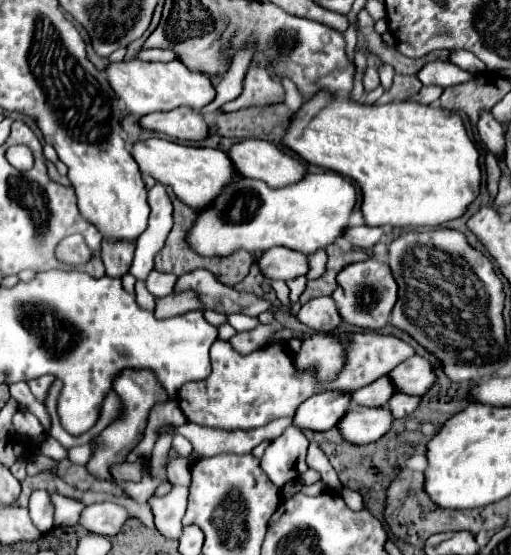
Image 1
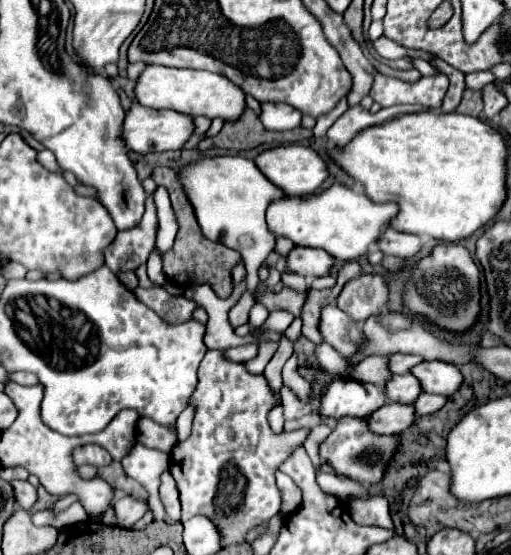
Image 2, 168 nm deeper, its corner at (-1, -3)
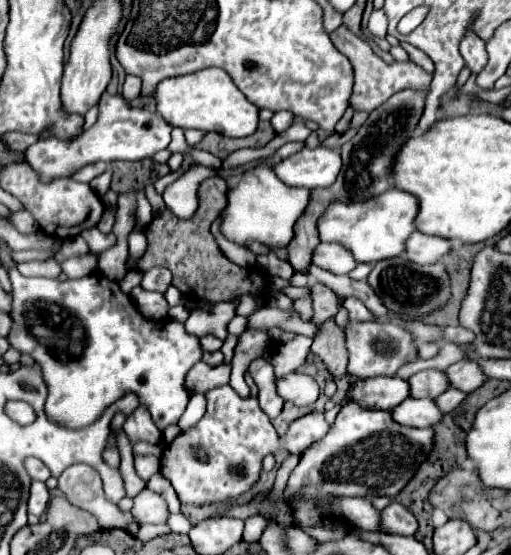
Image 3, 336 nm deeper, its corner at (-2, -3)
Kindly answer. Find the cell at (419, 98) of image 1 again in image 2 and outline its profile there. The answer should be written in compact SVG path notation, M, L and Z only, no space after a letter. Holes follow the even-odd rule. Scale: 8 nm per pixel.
M375 74L371 98L383 108L395 104L419 104L429 110L439 110L447 94L449 80L445 74L421 76L417 82L403 82L383 74Z

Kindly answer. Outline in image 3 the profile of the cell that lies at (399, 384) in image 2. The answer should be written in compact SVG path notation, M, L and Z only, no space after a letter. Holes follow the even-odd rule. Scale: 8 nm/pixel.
M434 368L416 372L408 382L410 382L412 398L436 398L450 388L450 380L446 380L446 372Z

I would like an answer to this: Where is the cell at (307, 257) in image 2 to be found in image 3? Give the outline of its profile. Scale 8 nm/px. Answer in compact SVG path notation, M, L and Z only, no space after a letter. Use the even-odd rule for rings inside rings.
M322 242L314 250L312 264L318 264L320 268L334 272L334 274L348 274L356 268L356 260L350 250L342 248L342 244L336 242Z

